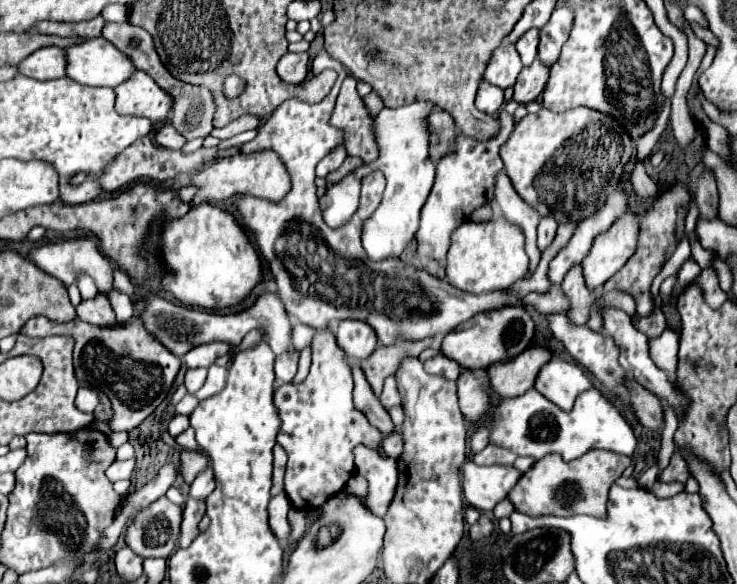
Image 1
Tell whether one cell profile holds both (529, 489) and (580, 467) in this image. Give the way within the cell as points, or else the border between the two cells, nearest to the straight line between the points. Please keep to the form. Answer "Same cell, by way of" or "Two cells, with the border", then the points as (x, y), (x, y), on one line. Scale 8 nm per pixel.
Same cell, by way of (554, 478)

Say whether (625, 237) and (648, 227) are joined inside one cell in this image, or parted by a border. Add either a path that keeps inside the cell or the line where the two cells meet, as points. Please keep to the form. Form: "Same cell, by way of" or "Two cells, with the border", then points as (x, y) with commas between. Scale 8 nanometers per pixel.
Two cells, with the border (603, 290), (607, 280), (610, 280), (611, 276), (619, 272), (627, 263), (627, 260), (635, 253), (640, 217)

